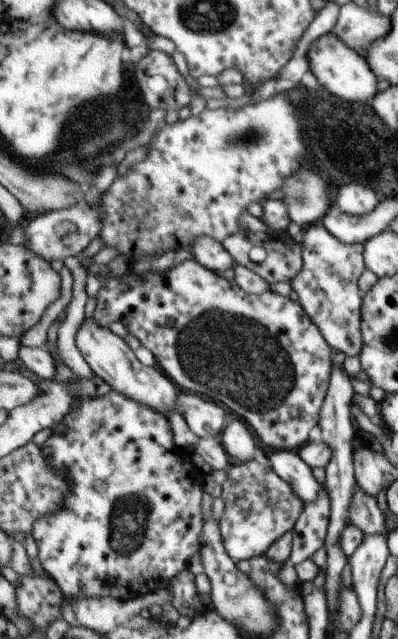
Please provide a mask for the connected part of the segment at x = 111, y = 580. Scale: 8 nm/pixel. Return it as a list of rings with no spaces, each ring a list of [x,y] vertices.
[[[114,389],[103,396],[83,397],[79,401],[79,406],[73,407],[73,410],[64,418],[63,423],[67,427],[66,432],[53,432],[42,446],[49,464],[57,472],[65,474],[70,488],[70,491],[67,491],[65,495],[63,506],[59,510],[43,515],[34,522],[32,532],[39,545],[38,557],[44,571],[50,572],[68,598],[116,598],[127,602],[161,588],[170,587],[173,579],[181,571],[187,569],[190,559],[196,553],[200,553],[203,545],[201,539],[203,538],[205,521],[202,519],[202,497],[204,497],[205,473],[192,463],[189,452],[184,452],[174,443],[172,425],[170,425],[165,413],[148,407],[148,405]]]

